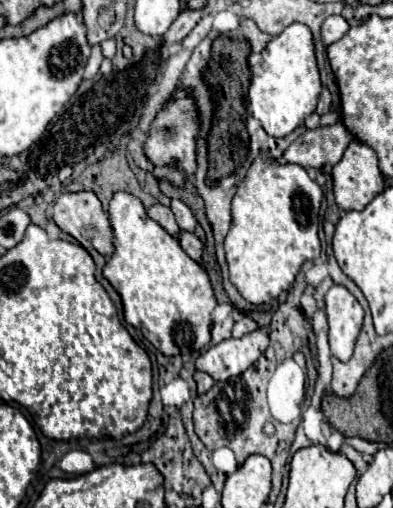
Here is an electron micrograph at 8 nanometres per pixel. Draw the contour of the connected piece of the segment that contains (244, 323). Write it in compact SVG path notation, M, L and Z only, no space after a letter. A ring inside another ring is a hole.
M242 315L236 323L234 323L234 331L232 331L232 337L242 337L242 335L246 335L246 333L250 333L250 331L254 331L258 325L256 325L256 321L254 319L250 319L248 315Z

